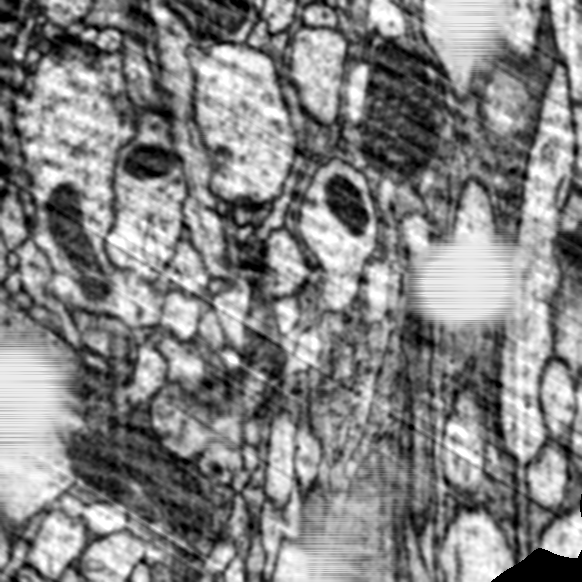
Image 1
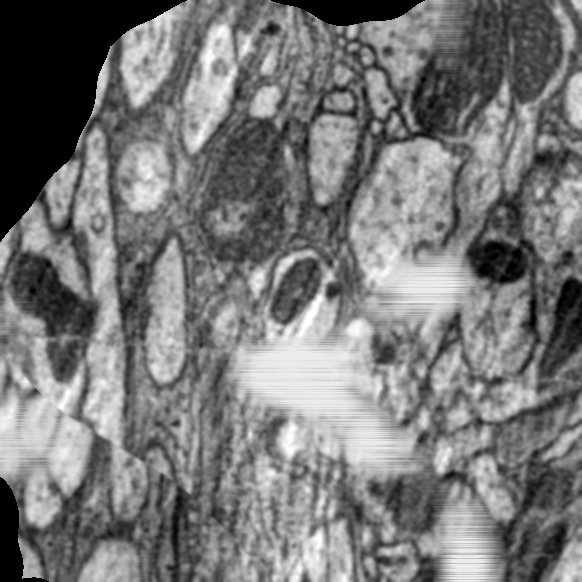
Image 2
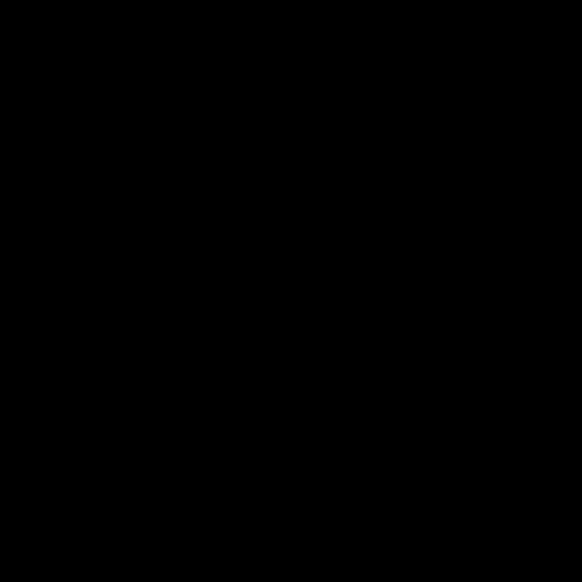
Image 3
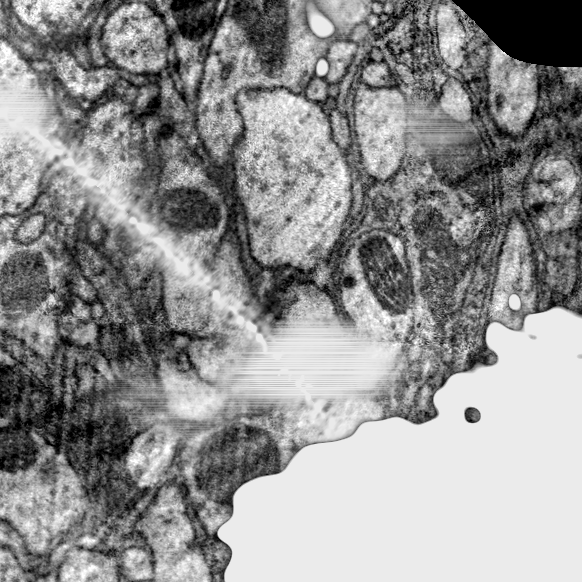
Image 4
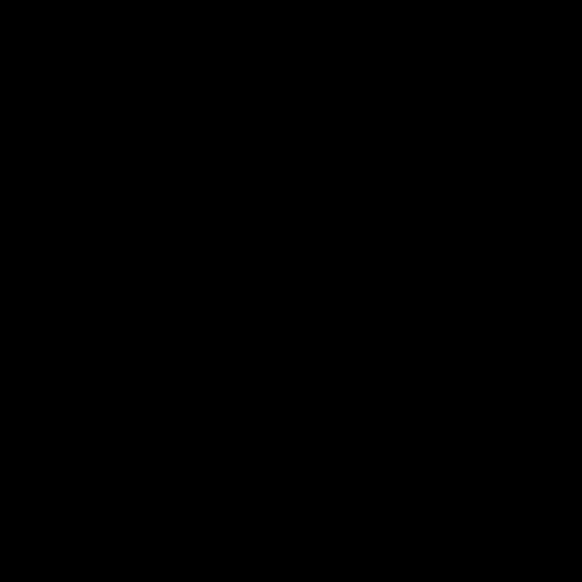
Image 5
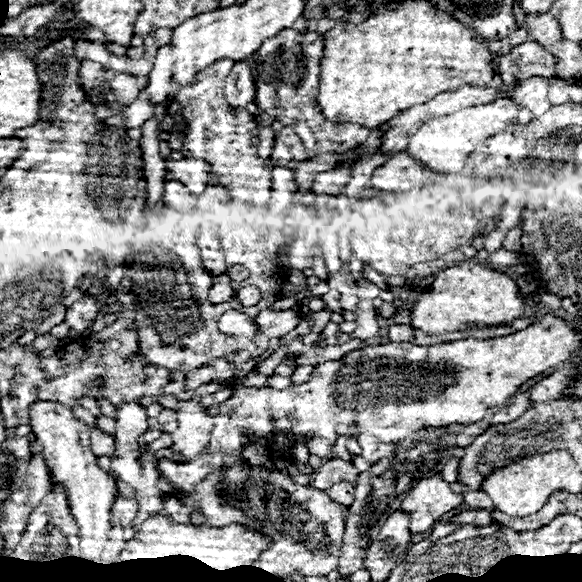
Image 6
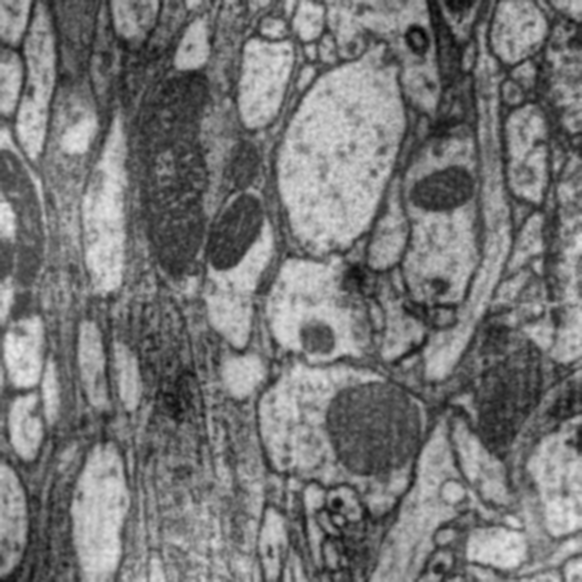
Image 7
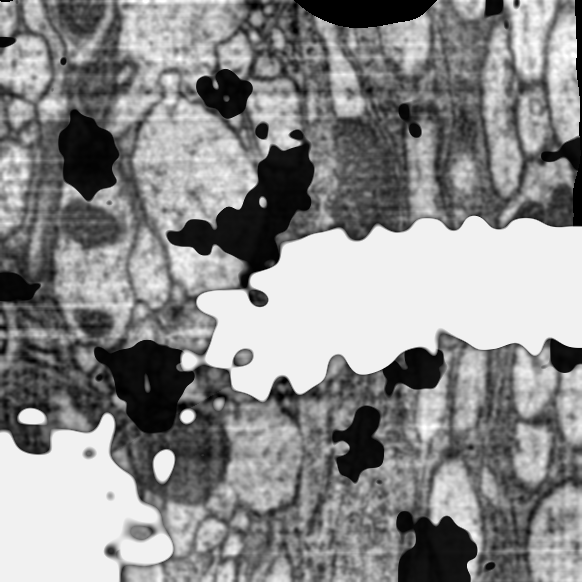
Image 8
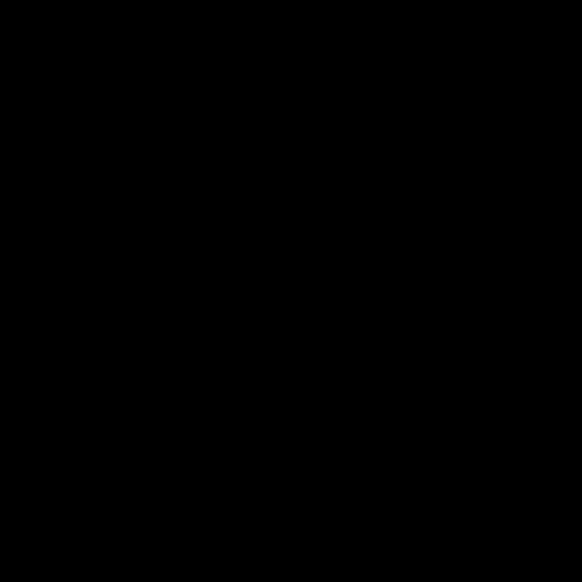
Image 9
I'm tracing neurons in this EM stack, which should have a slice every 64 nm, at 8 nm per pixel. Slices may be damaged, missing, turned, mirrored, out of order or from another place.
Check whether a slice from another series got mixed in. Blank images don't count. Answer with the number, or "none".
6

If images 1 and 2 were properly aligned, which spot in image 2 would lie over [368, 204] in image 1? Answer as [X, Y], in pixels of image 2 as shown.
[274, 286]

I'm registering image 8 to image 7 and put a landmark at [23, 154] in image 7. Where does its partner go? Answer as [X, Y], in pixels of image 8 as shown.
[515, 203]

